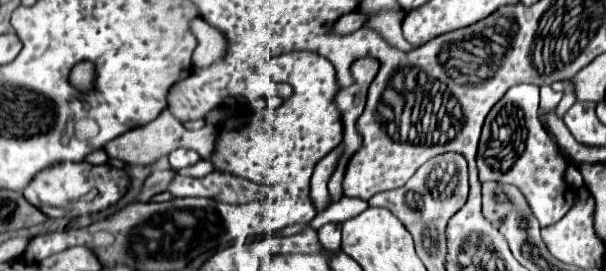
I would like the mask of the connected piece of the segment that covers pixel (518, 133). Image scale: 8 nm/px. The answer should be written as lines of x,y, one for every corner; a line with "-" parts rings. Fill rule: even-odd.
517,84
491,108
479,140
477,168
479,180
495,180
517,186
541,226
555,224
567,214
571,208
571,194
565,184
567,160
559,160
557,148
539,122
539,86

